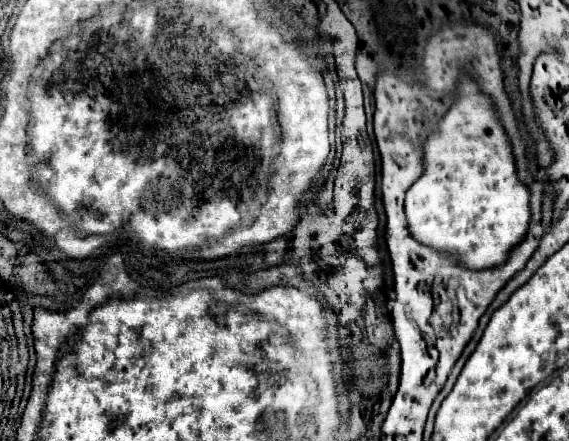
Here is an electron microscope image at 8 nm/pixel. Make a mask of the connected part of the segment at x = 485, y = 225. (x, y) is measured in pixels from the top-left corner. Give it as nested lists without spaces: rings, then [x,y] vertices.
[[[462,80],[458,84],[458,92],[460,94],[448,114],[440,120],[436,132],[432,132],[424,142],[424,174],[406,192],[404,206],[408,228],[418,242],[452,254],[468,268],[494,268],[502,264],[508,258],[508,252],[526,236],[526,228],[530,224],[530,192],[516,178],[510,142],[498,116],[492,116],[494,110],[490,106],[490,98],[482,96],[472,80]]]

